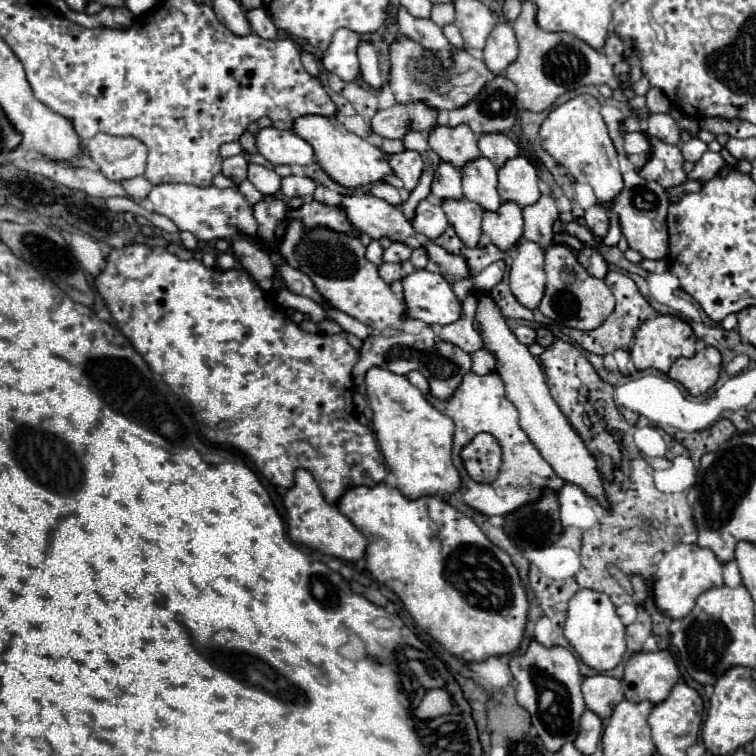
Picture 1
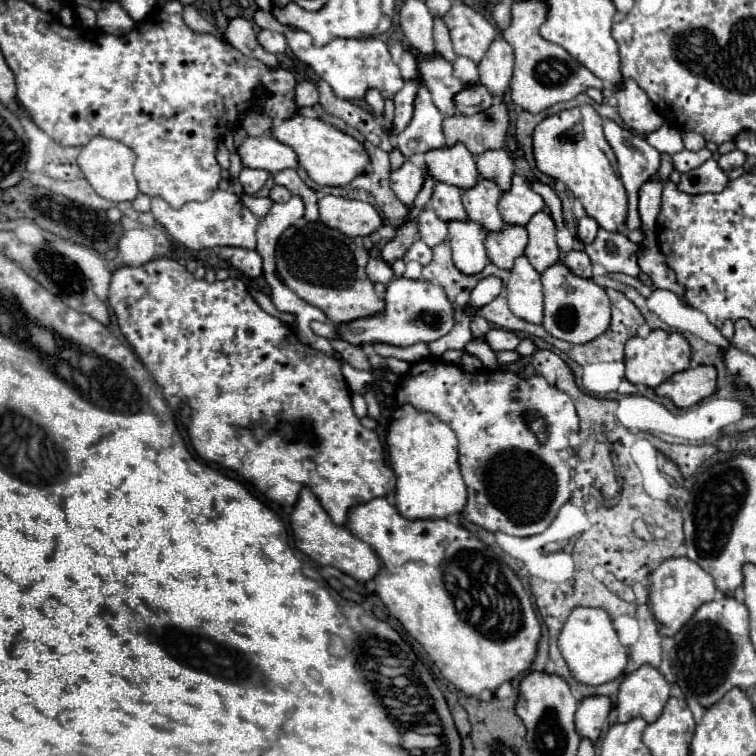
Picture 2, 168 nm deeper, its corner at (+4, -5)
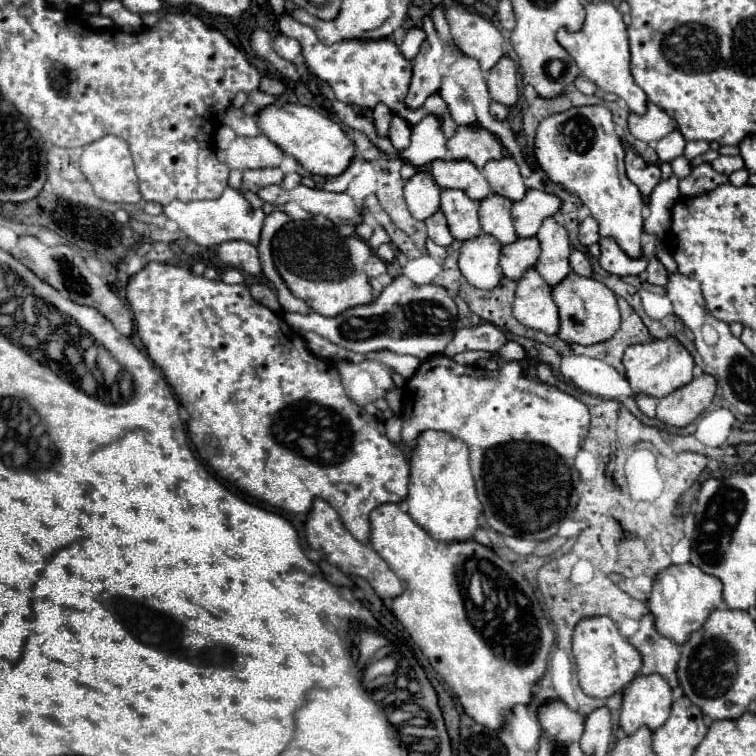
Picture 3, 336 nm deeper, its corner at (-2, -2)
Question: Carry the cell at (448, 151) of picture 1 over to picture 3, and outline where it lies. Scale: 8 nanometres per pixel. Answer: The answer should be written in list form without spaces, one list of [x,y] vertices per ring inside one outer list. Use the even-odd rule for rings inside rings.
[[[434,160],[430,174],[440,188],[460,188],[472,200],[482,200],[492,192],[484,174],[470,160]]]

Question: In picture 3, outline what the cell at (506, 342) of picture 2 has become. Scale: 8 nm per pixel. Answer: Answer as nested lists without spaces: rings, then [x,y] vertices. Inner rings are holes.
[[[478,324],[474,328],[462,328],[456,332],[452,342],[446,346],[444,354],[454,356],[464,350],[486,350],[486,352],[498,352],[506,344],[506,334],[496,328],[494,324]]]

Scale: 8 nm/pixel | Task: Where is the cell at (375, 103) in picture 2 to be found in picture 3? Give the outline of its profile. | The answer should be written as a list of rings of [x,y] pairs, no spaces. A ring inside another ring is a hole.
[[[378,104],[374,108],[374,124],[376,124],[376,130],[380,136],[386,136],[388,134],[388,128],[390,128],[390,118],[392,118],[392,112],[386,104]]]

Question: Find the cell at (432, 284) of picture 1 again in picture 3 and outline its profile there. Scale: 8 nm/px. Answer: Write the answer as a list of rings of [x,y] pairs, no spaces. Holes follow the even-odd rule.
[[[398,276],[372,304],[350,308],[334,318],[318,312],[306,316],[286,312],[284,318],[296,332],[316,332],[352,352],[366,354],[372,350],[392,350],[396,354],[412,354],[424,360],[432,354],[442,354],[446,344],[452,340],[458,324],[458,308],[446,288],[436,284],[418,286],[410,278]]]

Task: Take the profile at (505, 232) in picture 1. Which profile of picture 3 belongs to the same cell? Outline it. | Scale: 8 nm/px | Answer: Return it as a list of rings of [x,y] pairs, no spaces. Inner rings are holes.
[[[518,238],[512,244],[504,244],[500,252],[502,274],[518,280],[526,268],[534,266],[540,256],[540,242],[536,238]]]

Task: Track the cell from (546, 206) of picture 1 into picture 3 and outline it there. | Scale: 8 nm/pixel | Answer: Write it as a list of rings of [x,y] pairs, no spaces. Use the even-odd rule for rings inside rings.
[[[550,216],[542,222],[536,238],[540,240],[542,254],[536,262],[536,270],[550,284],[558,284],[564,276],[570,274],[570,240],[566,230]]]

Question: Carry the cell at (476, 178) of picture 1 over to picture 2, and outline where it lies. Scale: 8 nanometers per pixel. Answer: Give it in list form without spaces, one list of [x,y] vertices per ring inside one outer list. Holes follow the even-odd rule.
[[[480,179],[476,187],[472,187],[470,191],[462,191],[462,203],[468,219],[480,223],[486,231],[502,231],[504,221],[498,213],[500,197],[500,187],[496,183],[490,183],[488,179]]]

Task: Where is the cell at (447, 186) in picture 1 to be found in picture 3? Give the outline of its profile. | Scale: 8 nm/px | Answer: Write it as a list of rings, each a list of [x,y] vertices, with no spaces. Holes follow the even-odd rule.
[[[458,188],[442,190],[440,210],[446,216],[448,228],[454,238],[468,240],[482,232],[478,224],[478,202],[464,196],[464,192],[460,192]]]

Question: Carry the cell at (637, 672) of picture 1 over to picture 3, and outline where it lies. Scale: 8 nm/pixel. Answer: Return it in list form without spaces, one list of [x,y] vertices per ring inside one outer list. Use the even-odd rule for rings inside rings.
[[[638,674],[624,688],[620,726],[626,734],[636,732],[640,726],[656,730],[668,720],[672,706],[672,688],[662,676]]]

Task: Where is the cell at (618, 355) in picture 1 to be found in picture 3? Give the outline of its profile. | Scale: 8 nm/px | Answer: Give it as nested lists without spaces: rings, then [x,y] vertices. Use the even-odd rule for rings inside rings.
[[[640,394],[640,396],[636,396],[636,402],[638,402],[638,406],[640,406],[640,410],[644,414],[648,414],[648,416],[654,416],[656,414],[656,398]]]

